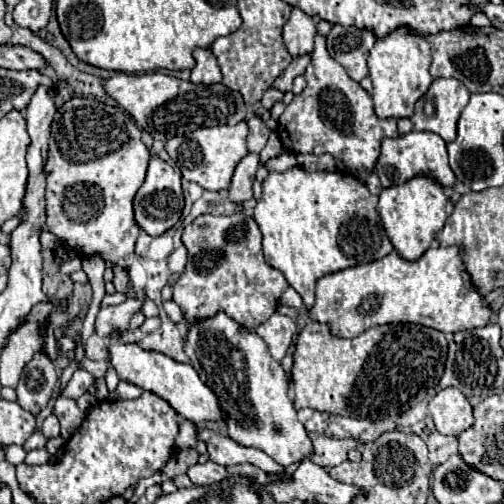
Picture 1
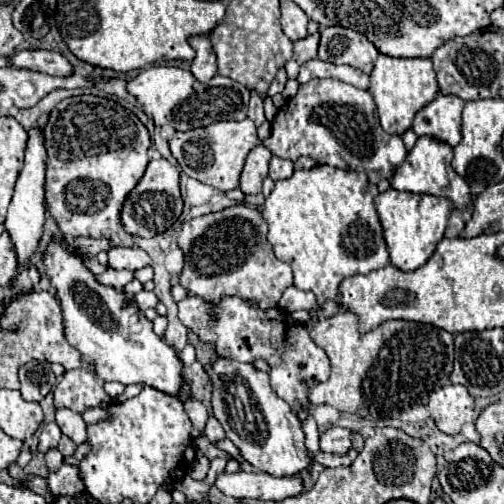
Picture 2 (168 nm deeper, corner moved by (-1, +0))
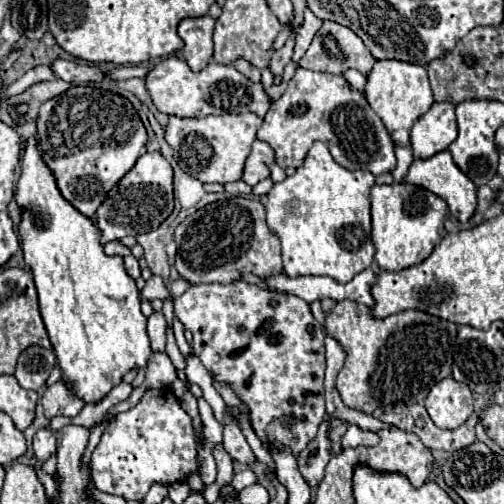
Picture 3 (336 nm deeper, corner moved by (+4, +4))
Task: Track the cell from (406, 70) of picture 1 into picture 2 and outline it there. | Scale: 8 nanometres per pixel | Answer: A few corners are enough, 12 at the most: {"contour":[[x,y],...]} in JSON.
{"contour":[[379,55],[369,93],[381,127],[411,129],[439,93],[431,59]]}

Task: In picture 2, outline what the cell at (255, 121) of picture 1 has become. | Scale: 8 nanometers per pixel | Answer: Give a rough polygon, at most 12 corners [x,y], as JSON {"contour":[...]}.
{"contour":[[251,91],[249,113],[257,127],[265,121],[263,97]]}

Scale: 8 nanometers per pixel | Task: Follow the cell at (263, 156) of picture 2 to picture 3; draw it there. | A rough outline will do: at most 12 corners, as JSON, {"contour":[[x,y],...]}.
{"contour":[[254,141],[242,181],[254,187],[270,177],[274,151]]}

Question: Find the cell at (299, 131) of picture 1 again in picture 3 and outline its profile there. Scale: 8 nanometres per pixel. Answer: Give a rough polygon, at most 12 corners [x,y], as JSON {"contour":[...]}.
{"contour":[[298,67],[258,139],[282,169],[314,141],[350,171],[396,169],[364,93]]}

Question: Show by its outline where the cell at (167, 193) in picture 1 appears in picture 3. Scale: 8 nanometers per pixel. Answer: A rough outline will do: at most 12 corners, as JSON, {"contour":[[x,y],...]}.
{"contour":[[144,153],[96,211],[102,241],[160,227],[172,167]]}

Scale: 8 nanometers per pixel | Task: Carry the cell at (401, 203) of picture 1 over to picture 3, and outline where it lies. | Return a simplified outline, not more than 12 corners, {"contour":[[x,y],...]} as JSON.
{"contour":[[374,185],[376,263],[422,263],[448,205],[410,185]]}

